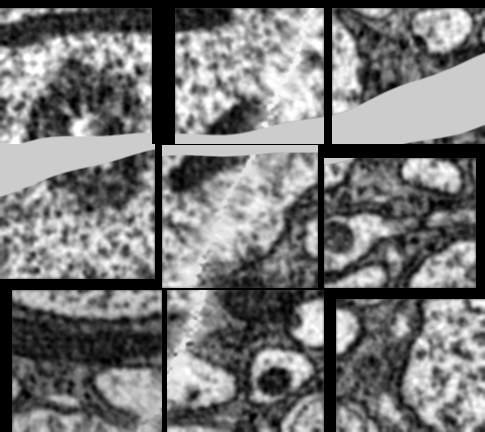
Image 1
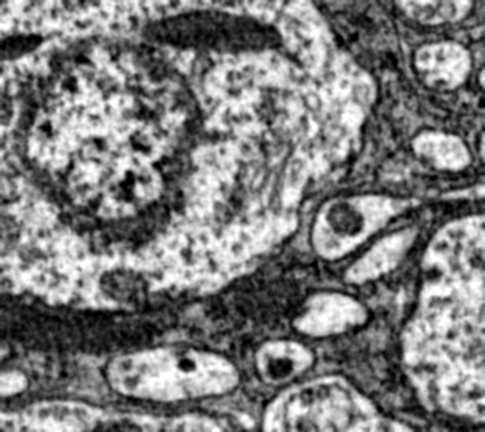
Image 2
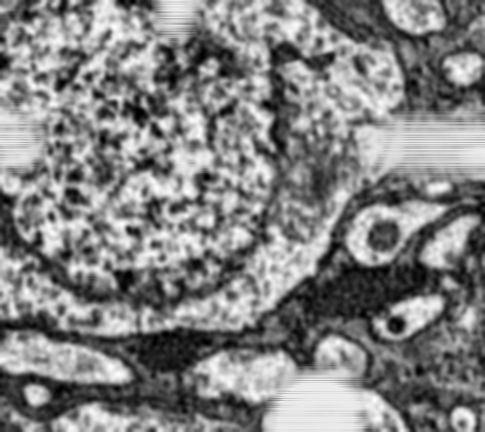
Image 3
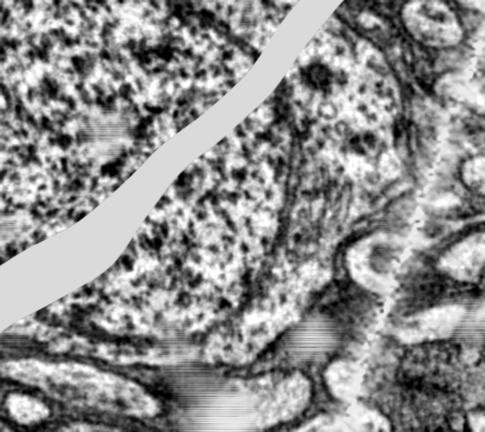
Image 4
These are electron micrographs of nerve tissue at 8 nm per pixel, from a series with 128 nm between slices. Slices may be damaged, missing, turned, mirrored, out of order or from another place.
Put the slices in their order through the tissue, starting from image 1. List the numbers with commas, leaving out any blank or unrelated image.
1, 2, 3, 4

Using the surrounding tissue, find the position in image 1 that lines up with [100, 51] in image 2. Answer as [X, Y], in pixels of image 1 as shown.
[81, 44]

